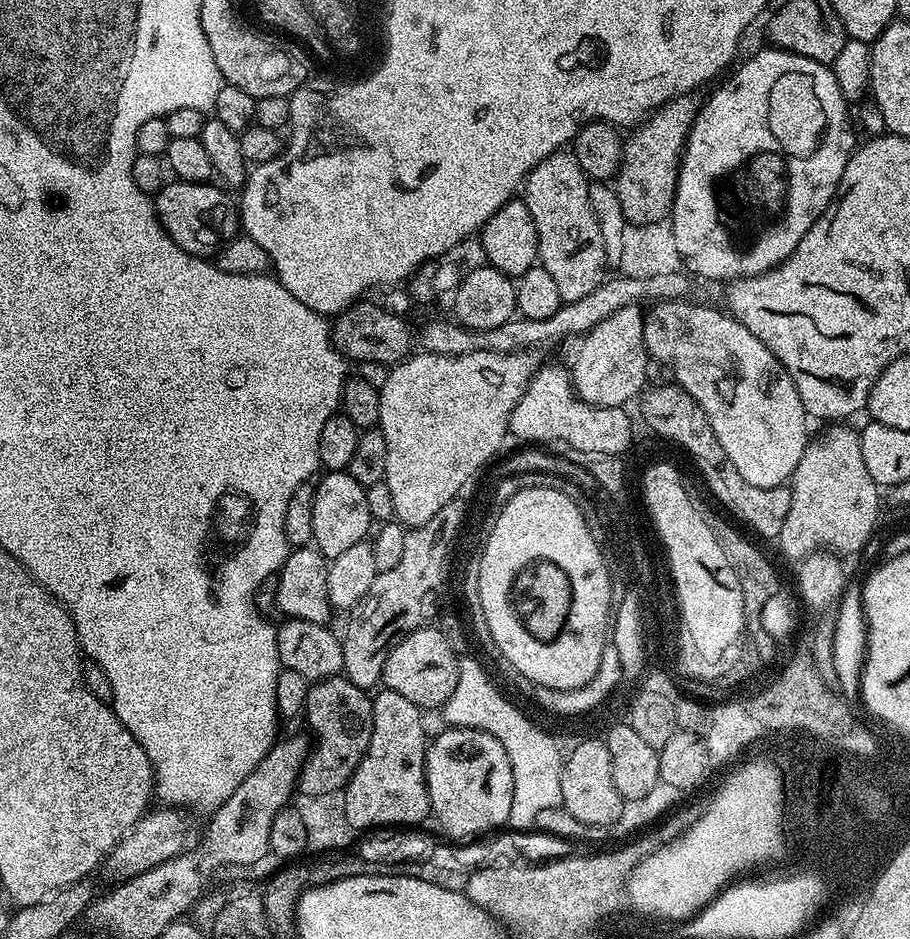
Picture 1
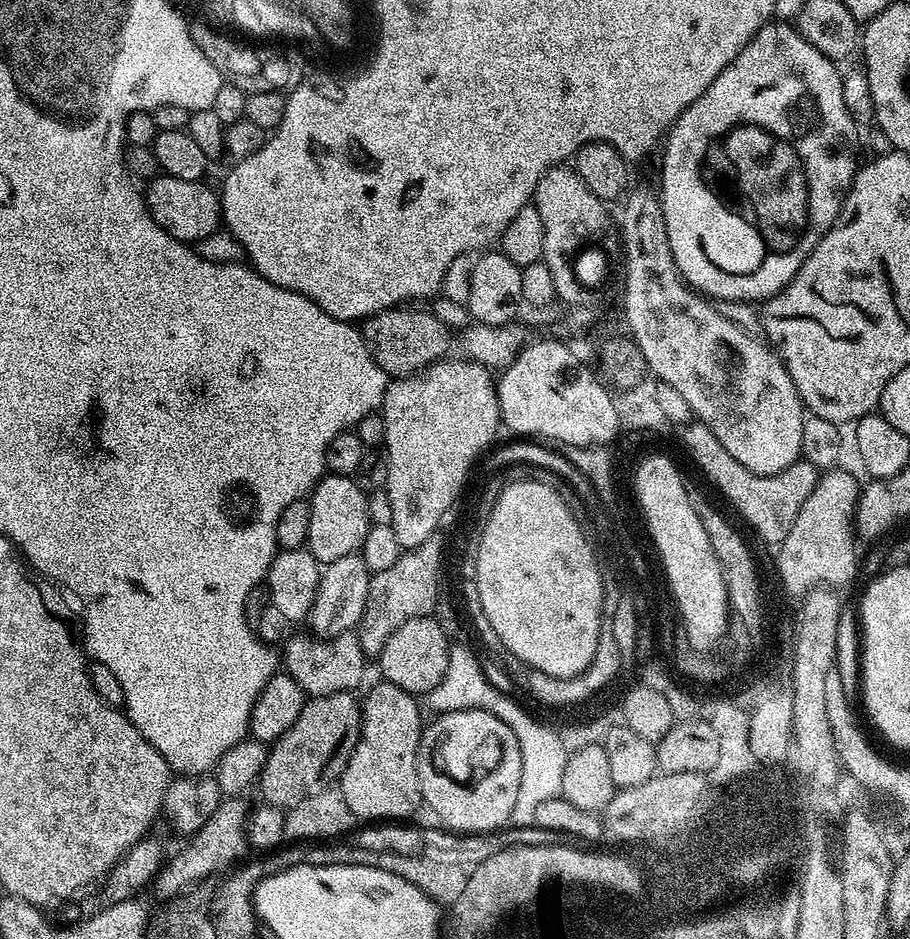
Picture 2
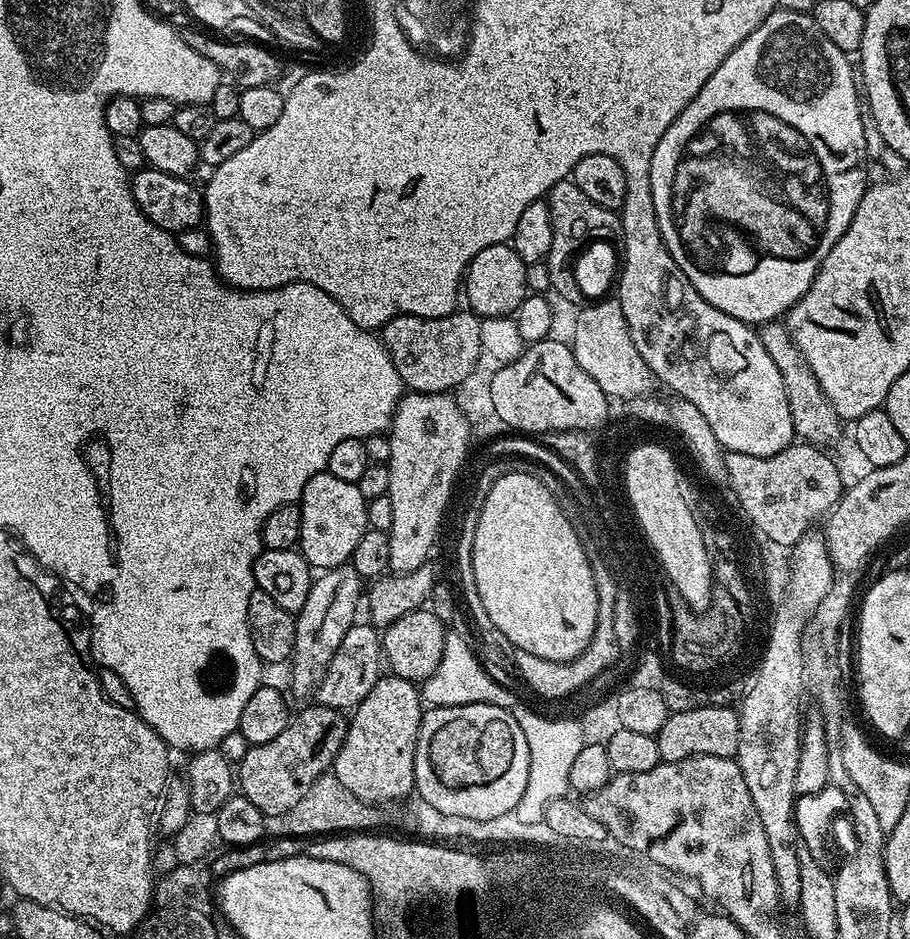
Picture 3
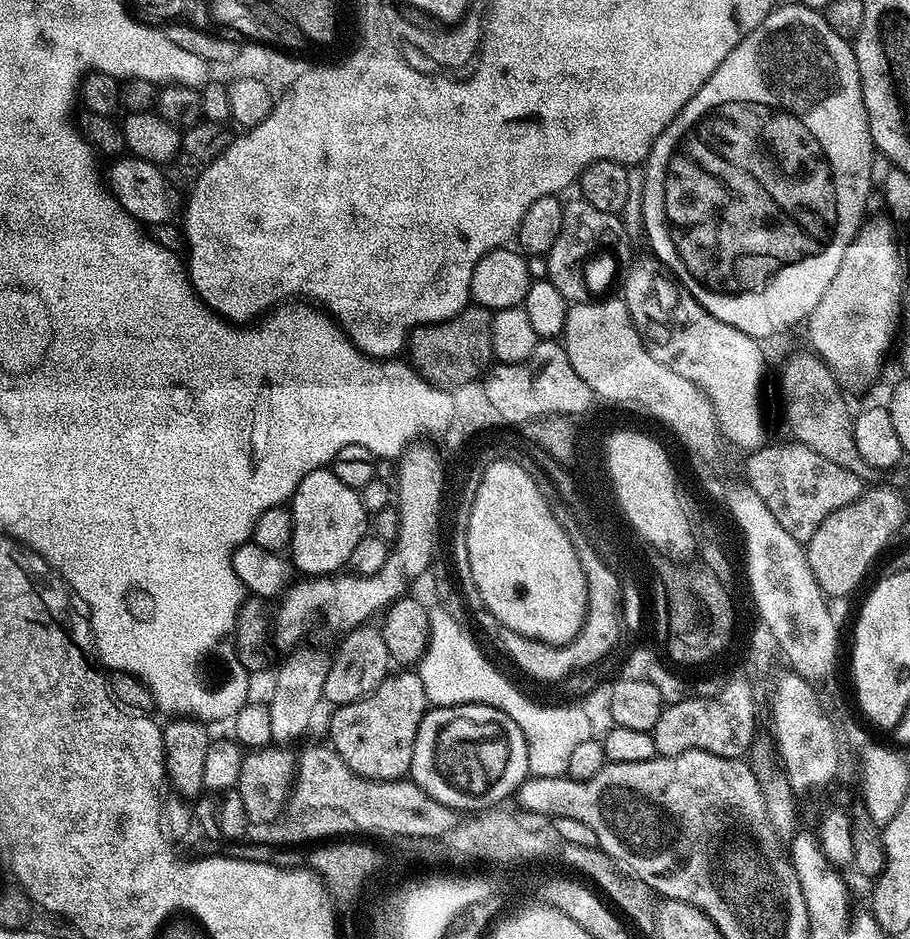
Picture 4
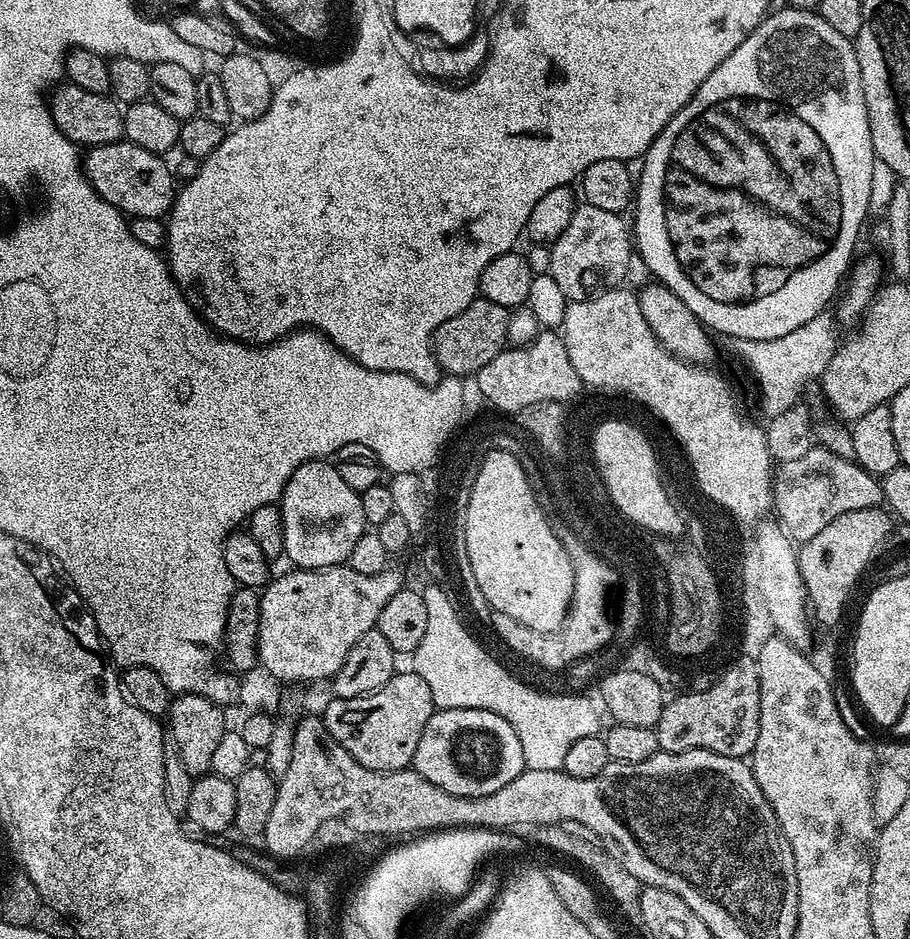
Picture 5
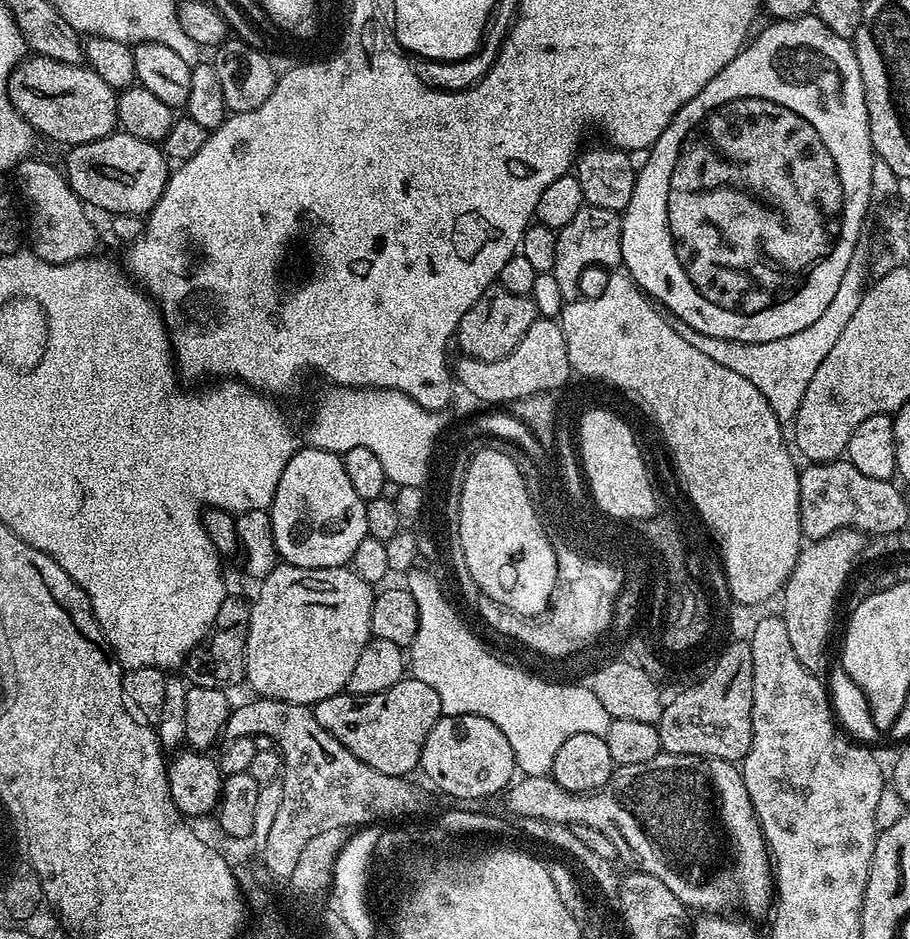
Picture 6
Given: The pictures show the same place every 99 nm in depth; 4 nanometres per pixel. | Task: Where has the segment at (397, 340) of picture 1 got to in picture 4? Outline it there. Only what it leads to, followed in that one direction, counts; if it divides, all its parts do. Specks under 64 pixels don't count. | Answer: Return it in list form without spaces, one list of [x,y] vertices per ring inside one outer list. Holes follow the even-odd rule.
[[[469,306],[440,324],[422,324],[413,328],[406,345],[407,359],[429,384],[438,388],[451,390],[471,380],[479,381],[494,360],[491,348],[492,317],[493,313],[487,308]]]

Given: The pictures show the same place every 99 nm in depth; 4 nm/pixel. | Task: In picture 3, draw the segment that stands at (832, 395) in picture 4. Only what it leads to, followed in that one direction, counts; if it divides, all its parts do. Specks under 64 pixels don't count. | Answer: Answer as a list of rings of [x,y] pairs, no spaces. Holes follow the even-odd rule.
[[[779,321],[759,325],[756,328],[756,336],[766,352],[773,359],[782,374],[783,385],[786,386],[786,398],[789,402],[791,422],[794,423],[796,436],[805,443],[816,447],[828,448],[840,436],[842,421],[833,407],[825,398],[824,391],[814,378],[809,364],[802,358],[801,352],[793,344],[787,327]]]

